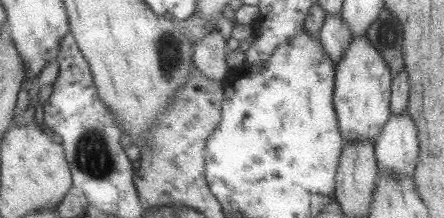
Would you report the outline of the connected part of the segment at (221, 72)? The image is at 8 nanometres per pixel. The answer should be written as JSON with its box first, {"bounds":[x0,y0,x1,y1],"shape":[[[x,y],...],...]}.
{"bounds":[195,33,230,80],"shape":[[[212,33],[195,44],[195,66],[211,80],[225,80],[230,72],[224,38]]]}

